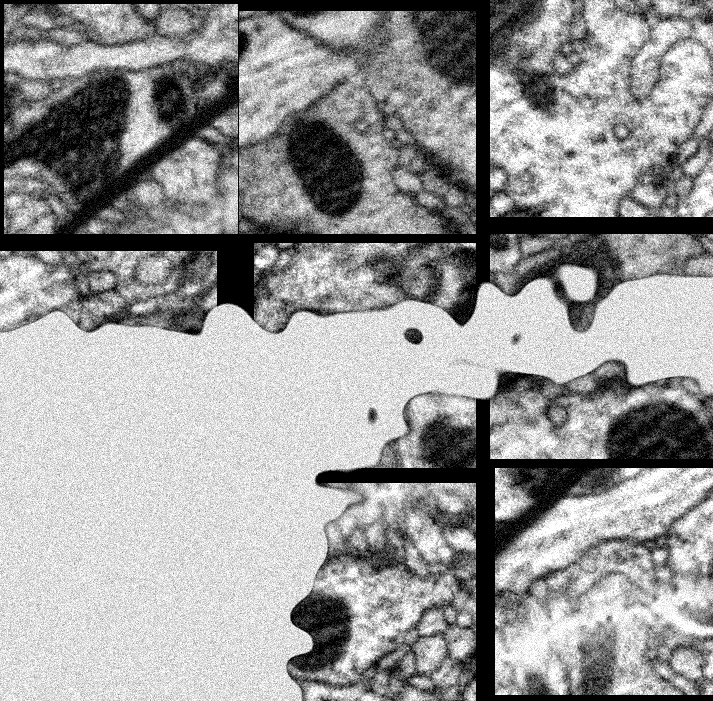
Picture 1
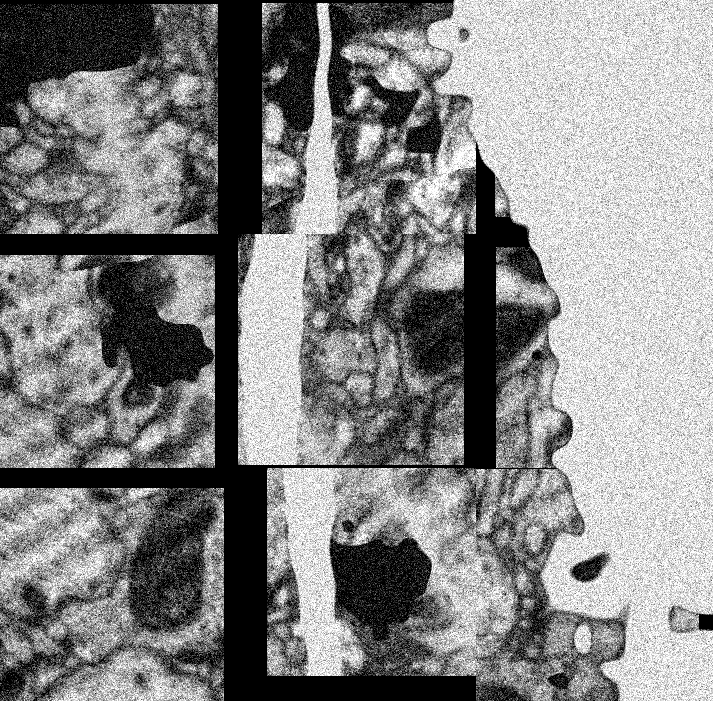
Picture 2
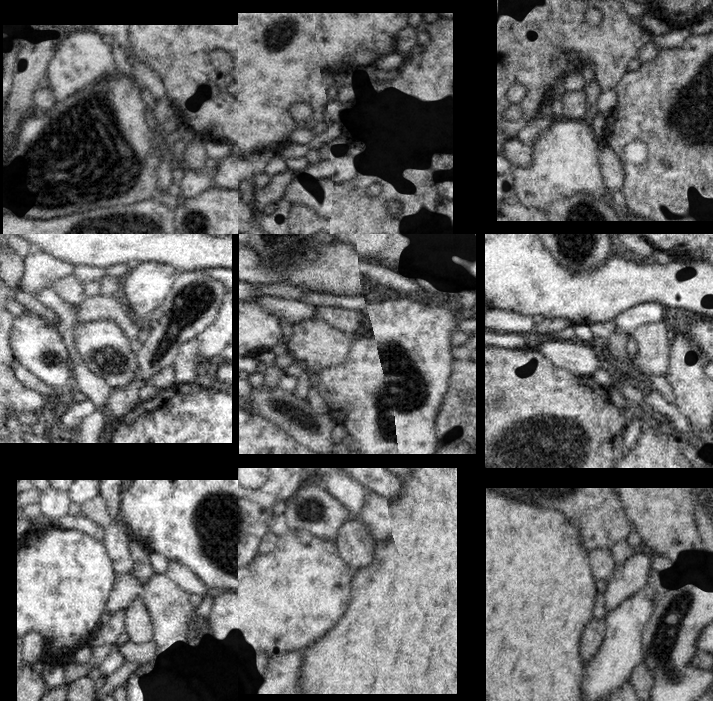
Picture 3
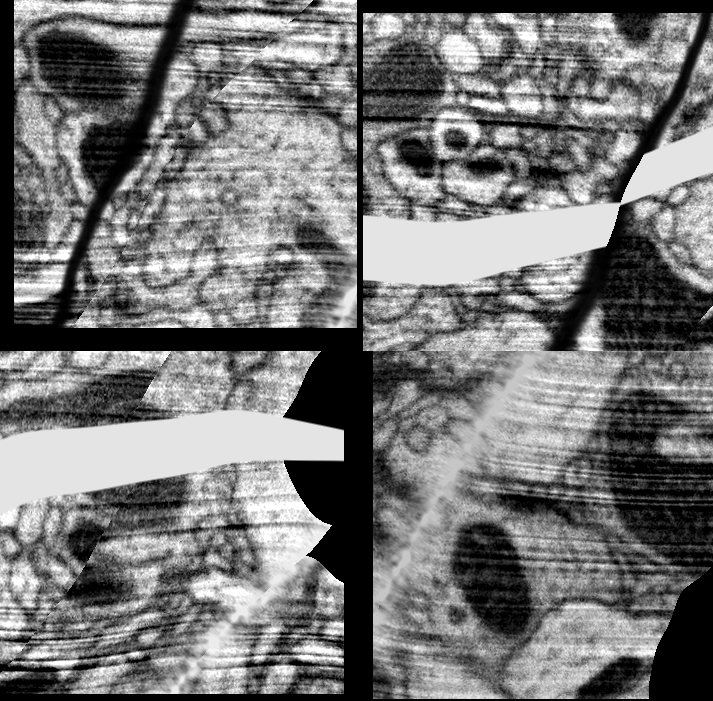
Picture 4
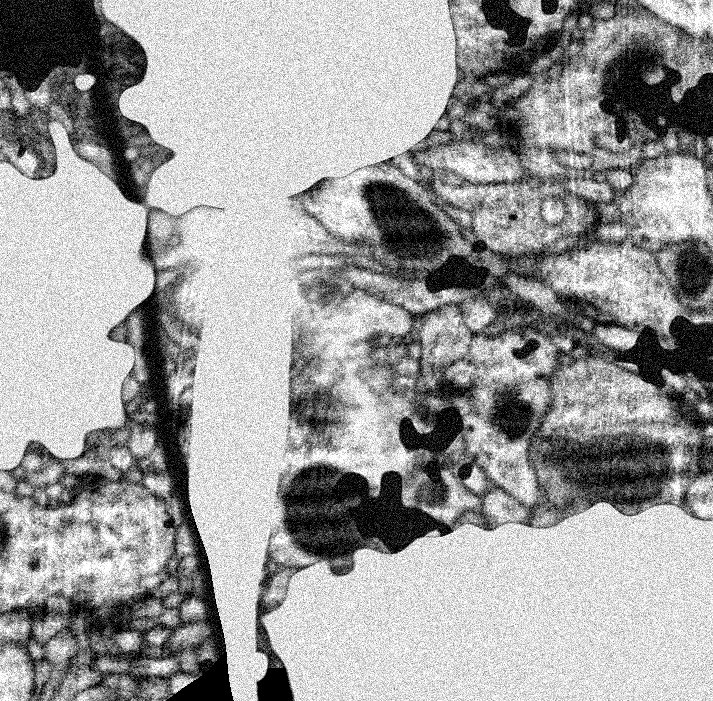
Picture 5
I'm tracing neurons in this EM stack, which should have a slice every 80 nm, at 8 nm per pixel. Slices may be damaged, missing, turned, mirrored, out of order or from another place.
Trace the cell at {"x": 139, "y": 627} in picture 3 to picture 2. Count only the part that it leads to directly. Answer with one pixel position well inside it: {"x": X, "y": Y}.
{"x": 26, "y": 159}

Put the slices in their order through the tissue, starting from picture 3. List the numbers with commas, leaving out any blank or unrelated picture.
3, 5, 2, 1, 4

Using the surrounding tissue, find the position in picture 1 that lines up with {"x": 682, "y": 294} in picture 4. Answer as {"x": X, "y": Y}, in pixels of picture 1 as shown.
{"x": 48, "y": 162}

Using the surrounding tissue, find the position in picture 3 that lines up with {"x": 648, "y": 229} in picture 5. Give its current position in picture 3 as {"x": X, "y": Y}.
{"x": 537, "y": 200}

